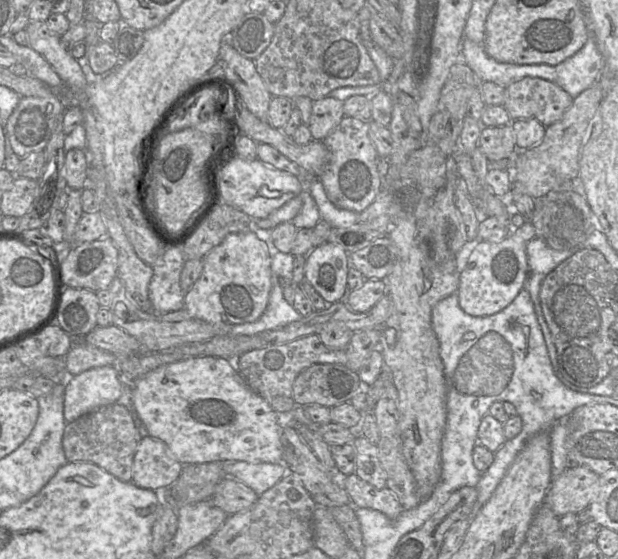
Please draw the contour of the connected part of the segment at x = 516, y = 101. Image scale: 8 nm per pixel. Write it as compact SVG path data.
M524 77L505 87L502 106L511 120L536 119L547 127L562 118L573 99L553 82Z

